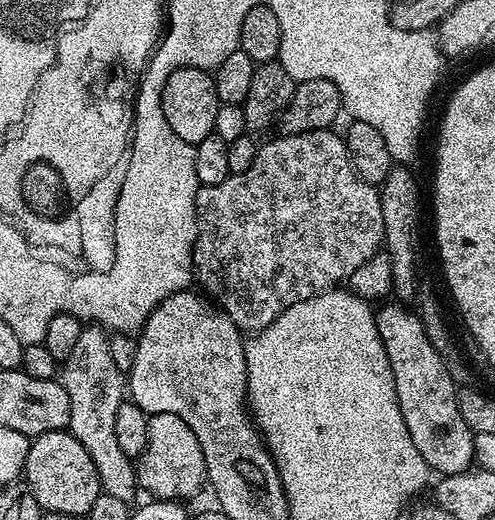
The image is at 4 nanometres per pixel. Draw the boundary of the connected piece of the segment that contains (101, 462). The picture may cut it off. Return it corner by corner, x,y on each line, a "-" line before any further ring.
98,325
84,326
77,345
69,347
67,353
67,360
64,363
62,360
61,363
61,382
65,393
69,393
69,432
92,457
94,468
100,477
102,494
134,500
135,491
137,492
137,467
132,459
121,453
116,436
117,409
125,401
125,373
117,369
113,361
108,332

